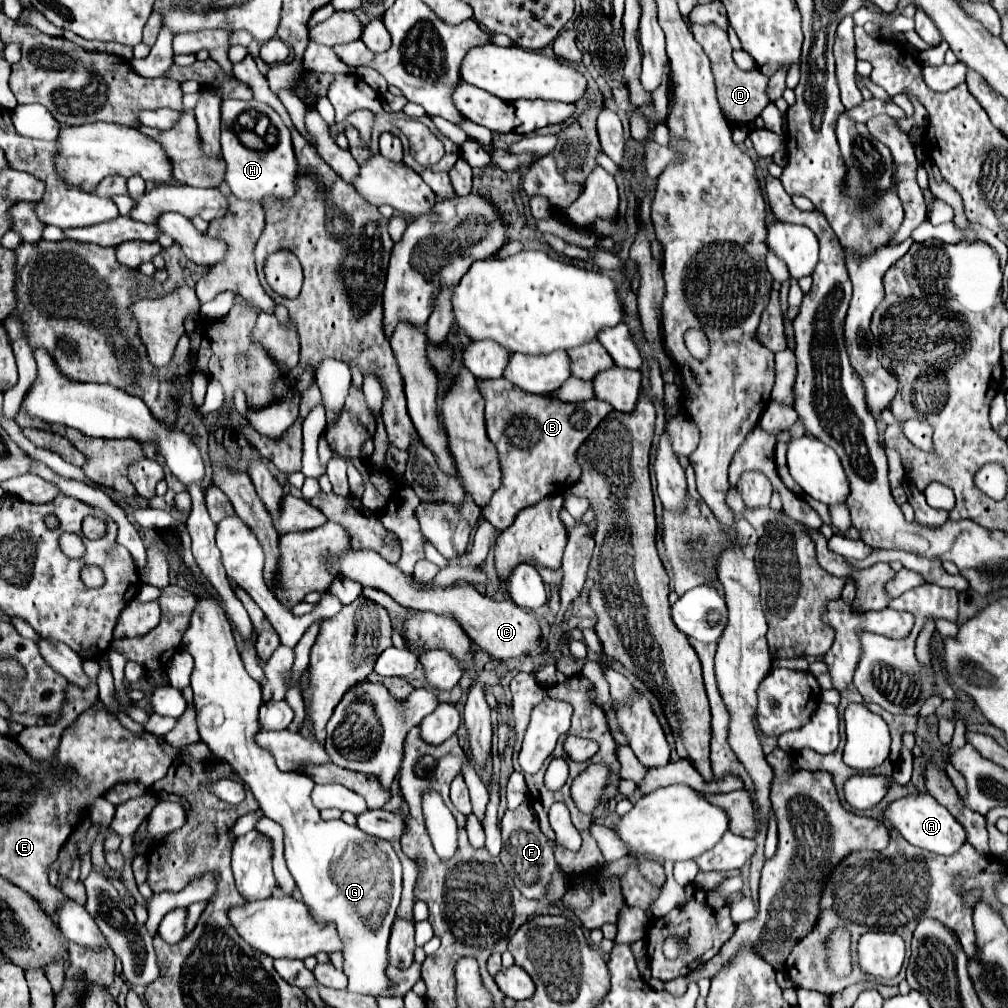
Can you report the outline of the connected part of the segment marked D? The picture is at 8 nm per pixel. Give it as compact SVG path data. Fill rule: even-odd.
M693 24L691 32L711 60L711 70L715 72L717 100L719 100L719 106L723 110L723 116L731 124L739 124L739 126L751 124L763 112L763 108L769 104L769 98L767 98L769 78L763 76L759 70L743 72L737 68L737 64L733 62L733 56L731 56L731 44L727 40L727 32L723 32L719 26L715 26L715 24Z

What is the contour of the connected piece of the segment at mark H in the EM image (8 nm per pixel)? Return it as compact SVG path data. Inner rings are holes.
M223 100L221 104L221 154L227 162L225 170L225 182L229 184L231 192L241 200L255 200L263 202L265 196L273 194L277 198L291 198L295 192L295 174L297 174L297 160L291 146L291 134L287 126L281 122L275 110L271 110L267 104L255 102L255 100ZM247 110L259 110L261 114L269 116L271 124L277 128L277 142L267 150L251 150L243 146L235 134L235 122L241 112Z

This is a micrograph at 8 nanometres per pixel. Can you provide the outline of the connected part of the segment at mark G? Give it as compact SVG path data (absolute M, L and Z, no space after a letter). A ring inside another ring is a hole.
M187 576L187 580L193 584L199 602L197 608L191 616L191 626L183 636L183 644L187 652L195 658L195 668L191 674L191 688L193 688L193 700L197 708L197 726L199 726L199 736L201 740L209 746L209 750L217 756L235 766L233 770L239 774L239 778L249 786L249 790L255 794L259 808L265 812L267 818L279 822L285 830L285 860L291 876L297 882L297 888L303 896L305 906L309 908L311 916L319 924L335 924L339 938L343 942L343 972L349 978L349 990L359 992L359 994L369 994L369 996L383 996L385 992L393 990L393 982L387 976L387 966L389 966L389 932L391 924L395 920L395 912L399 906L401 898L401 862L391 848L387 840L381 838L371 838L357 826L349 826L343 820L321 820L319 810L311 802L311 790L315 782L307 778L305 774L297 772L281 772L275 766L273 756L259 748L253 740L253 736L259 732L257 724L257 712L261 706L261 686L255 682L237 652L231 626L223 614L223 608L219 602L209 596L207 588L193 576Z

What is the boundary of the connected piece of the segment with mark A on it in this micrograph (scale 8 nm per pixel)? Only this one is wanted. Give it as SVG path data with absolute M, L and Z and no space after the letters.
M927 792L907 794L907 796L891 802L885 808L883 814L885 814L887 824L891 828L895 828L909 844L913 844L917 848L923 848L927 852L935 852L935 854L941 854L941 856L951 856L965 842L963 826L949 814L949 810L945 806L935 802L935 798L931 798L931 794L927 794Z

